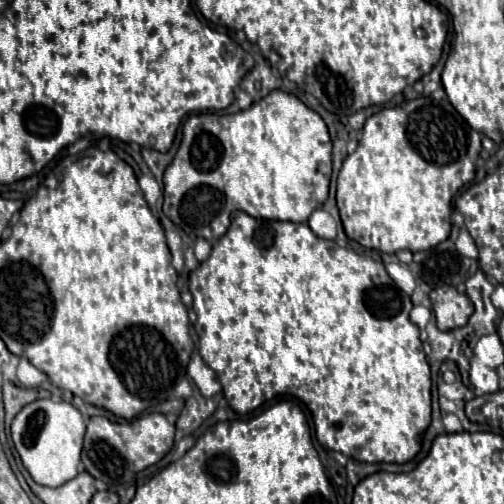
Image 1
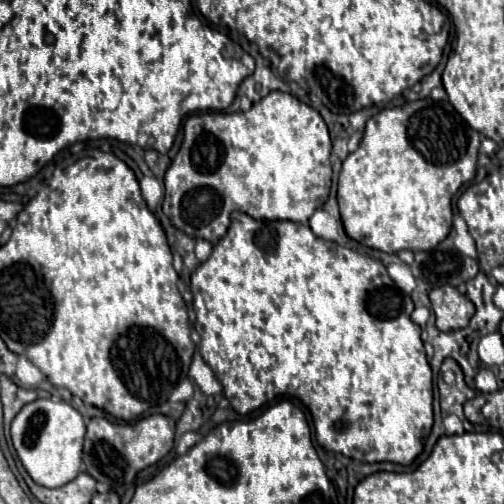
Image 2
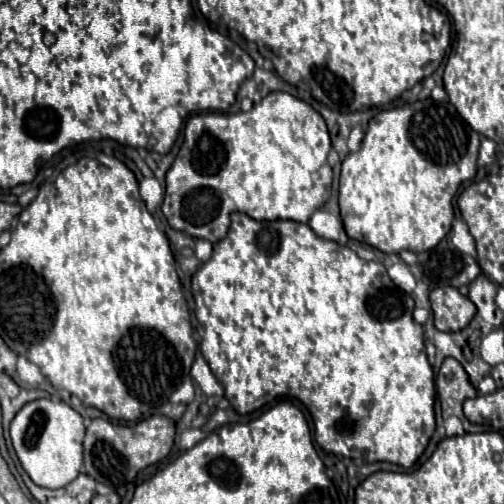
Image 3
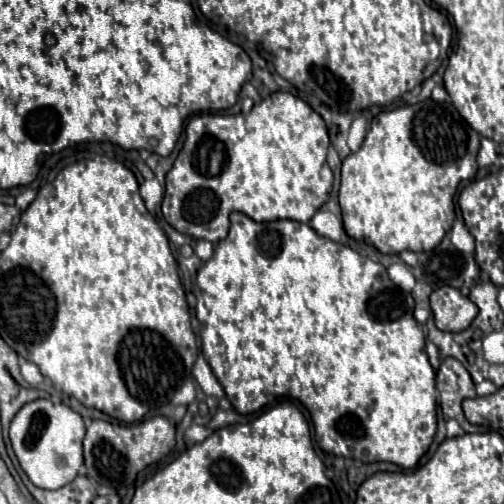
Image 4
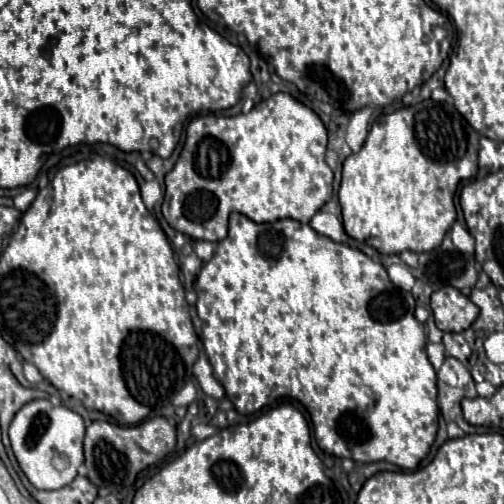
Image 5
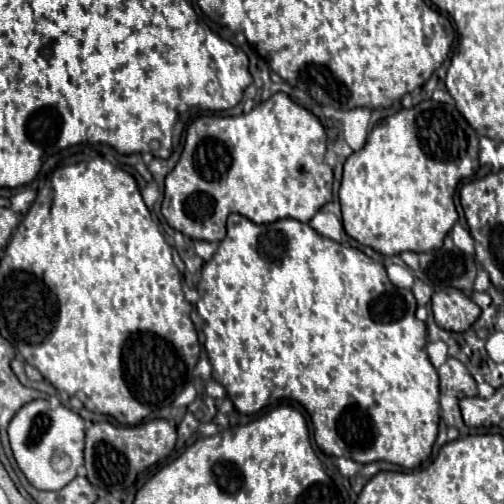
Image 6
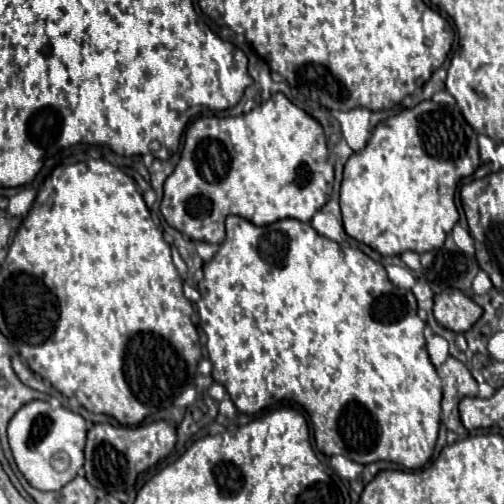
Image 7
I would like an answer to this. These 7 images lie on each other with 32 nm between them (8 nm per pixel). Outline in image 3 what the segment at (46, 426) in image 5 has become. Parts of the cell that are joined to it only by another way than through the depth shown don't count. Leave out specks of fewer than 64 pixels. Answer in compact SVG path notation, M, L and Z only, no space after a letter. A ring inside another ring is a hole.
M48 398L28 402L10 424L10 440L22 468L36 486L62 488L80 472L84 420L64 402L52 402Z

